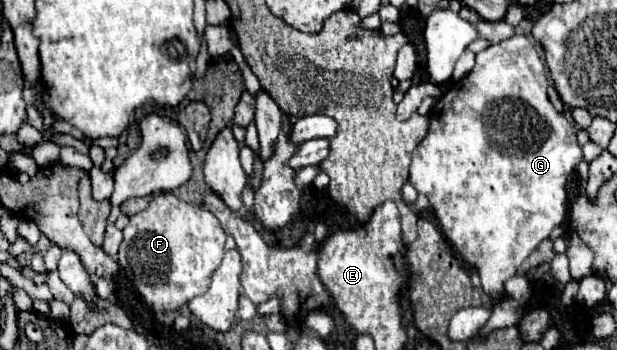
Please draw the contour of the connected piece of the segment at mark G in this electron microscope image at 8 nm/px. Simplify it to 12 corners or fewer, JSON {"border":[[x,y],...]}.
{"border":[[525,35],[431,109],[409,181],[489,295],[583,161]]}

